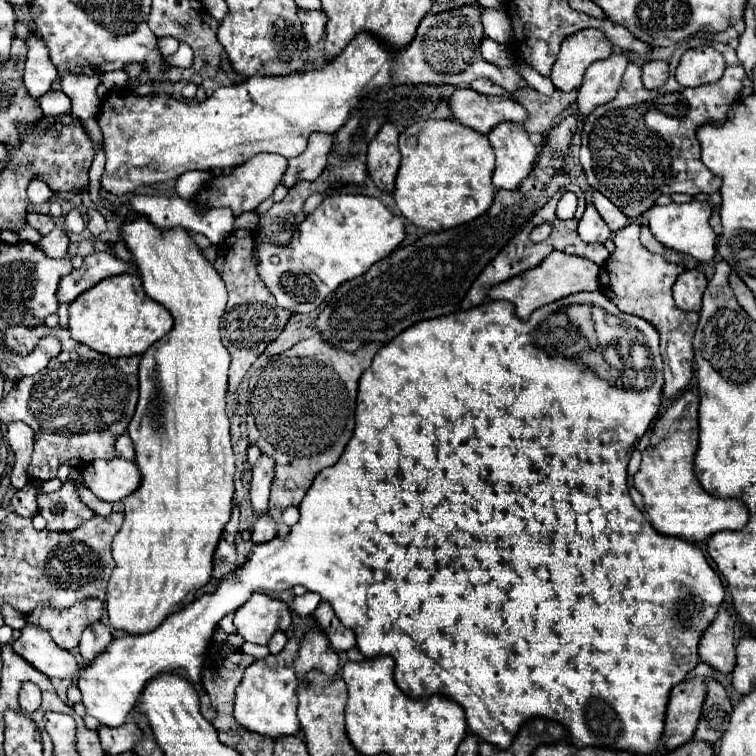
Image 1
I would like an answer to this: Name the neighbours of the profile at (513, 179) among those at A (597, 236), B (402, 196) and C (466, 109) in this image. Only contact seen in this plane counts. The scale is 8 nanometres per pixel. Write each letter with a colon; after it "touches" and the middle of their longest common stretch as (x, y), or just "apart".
A: apart
B: touches (494, 163)
C: touches (503, 122)

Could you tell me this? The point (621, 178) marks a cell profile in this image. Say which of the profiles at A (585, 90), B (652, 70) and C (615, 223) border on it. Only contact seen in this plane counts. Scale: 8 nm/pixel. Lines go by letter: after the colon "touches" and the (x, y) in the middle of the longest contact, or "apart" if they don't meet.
A: touches (616, 92)
B: touches (665, 80)
C: touches (613, 204)

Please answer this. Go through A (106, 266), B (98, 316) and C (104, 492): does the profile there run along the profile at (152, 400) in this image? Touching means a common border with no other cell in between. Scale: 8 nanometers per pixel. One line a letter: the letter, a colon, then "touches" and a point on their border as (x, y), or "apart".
A: touches (137, 268)
B: touches (162, 306)
C: touches (140, 479)

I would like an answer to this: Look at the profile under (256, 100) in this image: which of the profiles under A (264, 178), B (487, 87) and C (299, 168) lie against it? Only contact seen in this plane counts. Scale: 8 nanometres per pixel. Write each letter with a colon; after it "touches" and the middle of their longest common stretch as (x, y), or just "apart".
A: touches (257, 154)
B: touches (491, 81)
C: touches (307, 142)

